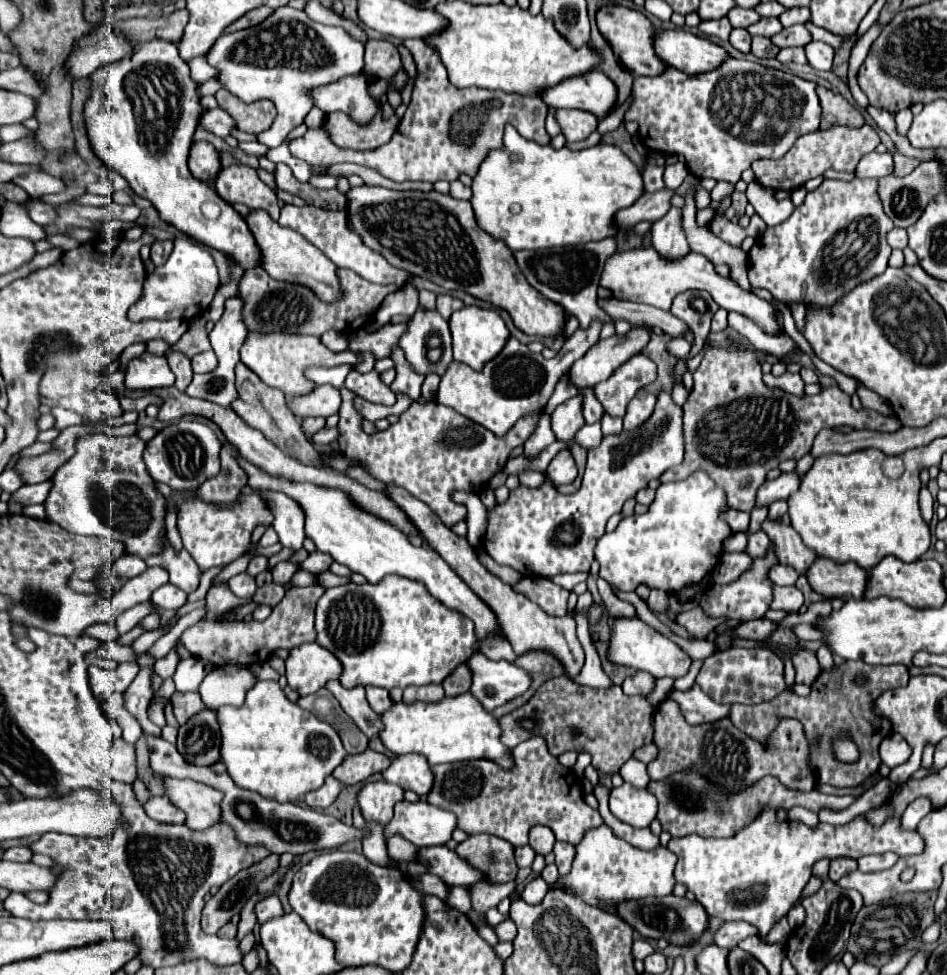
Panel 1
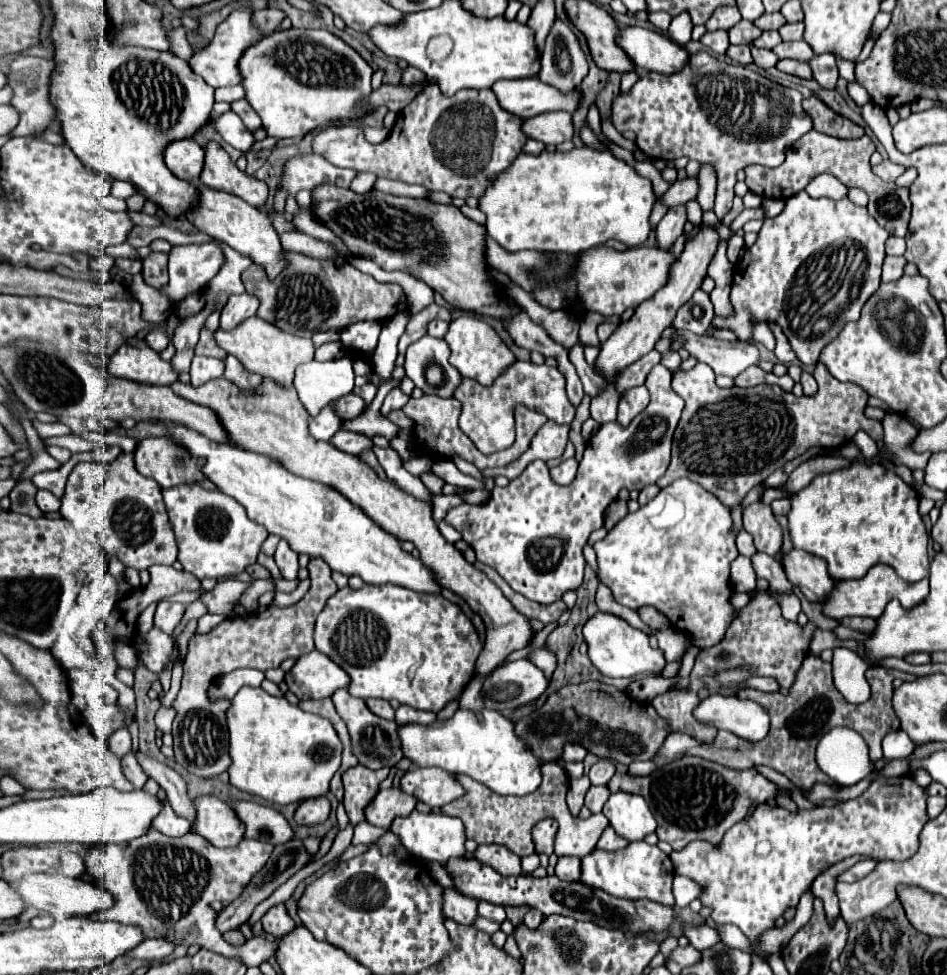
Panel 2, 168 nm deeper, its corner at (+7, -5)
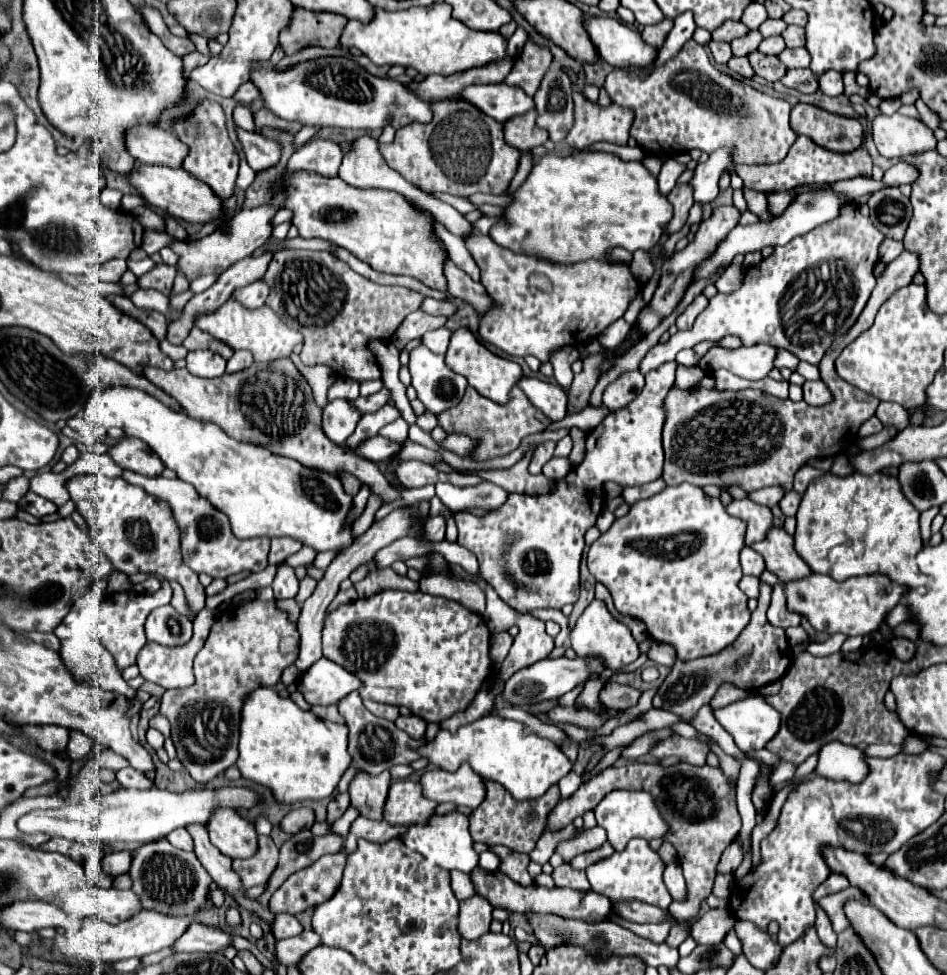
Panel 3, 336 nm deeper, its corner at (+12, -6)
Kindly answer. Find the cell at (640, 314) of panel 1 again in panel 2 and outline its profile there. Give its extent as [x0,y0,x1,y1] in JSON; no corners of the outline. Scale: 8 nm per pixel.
[671,328,759,378]

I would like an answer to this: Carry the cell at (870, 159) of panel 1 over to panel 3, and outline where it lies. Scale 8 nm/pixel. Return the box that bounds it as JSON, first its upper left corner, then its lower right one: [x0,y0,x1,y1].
[884,161,918,187]

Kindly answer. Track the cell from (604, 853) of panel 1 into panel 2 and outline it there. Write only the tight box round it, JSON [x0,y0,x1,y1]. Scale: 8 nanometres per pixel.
[581,840,675,904]

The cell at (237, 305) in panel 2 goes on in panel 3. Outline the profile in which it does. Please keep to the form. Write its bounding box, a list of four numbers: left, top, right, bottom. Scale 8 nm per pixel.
[234,281,270,309]

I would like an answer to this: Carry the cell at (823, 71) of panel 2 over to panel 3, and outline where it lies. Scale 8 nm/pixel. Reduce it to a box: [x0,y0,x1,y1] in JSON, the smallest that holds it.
[818,71,844,97]

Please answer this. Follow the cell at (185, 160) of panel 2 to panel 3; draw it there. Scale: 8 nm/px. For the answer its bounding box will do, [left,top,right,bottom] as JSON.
[124,125,188,167]

